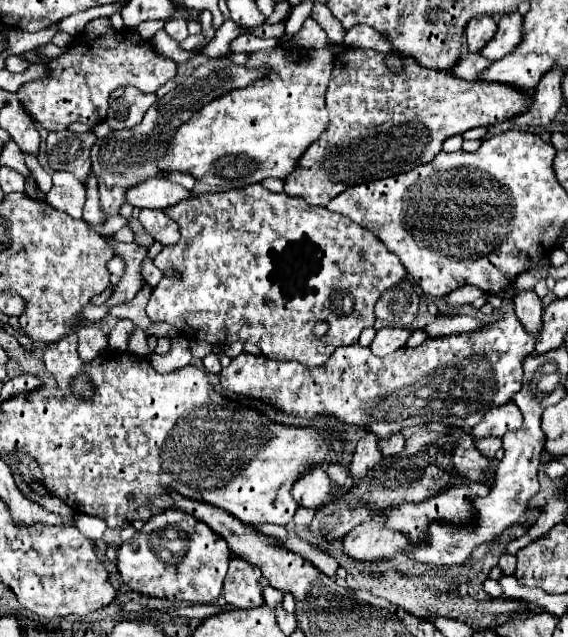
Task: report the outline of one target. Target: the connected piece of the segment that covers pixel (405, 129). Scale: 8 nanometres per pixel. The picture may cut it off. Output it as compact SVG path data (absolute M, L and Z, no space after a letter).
M351 47L335 53L333 73L327 89L329 129L303 153L297 169L285 179L285 193L303 197L311 205L327 205L347 187L427 165L441 151L445 139L461 135L473 127L489 127L513 119L515 115L523 113L523 109L527 109L527 101L531 101L531 97L523 97L523 93L515 93L515 89L507 89L505 85L491 85L491 81L463 81L453 73L423 69L423 65L419 65L419 61L411 61L411 57L399 59L403 65L393 73L387 69L385 53Z

